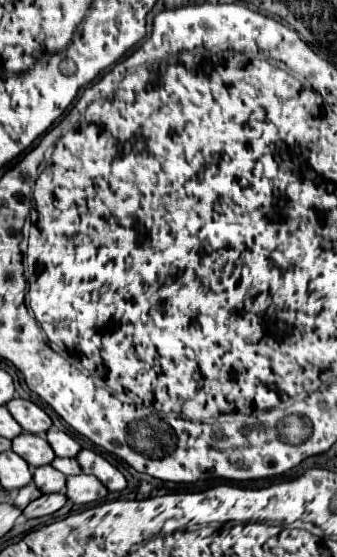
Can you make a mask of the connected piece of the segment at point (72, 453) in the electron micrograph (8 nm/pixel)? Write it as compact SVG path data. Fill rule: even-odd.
M50 427L48 429L46 441L50 443L50 447L54 449L54 453L58 457L76 457L76 453L80 451L80 445L70 435L58 431L56 427Z

